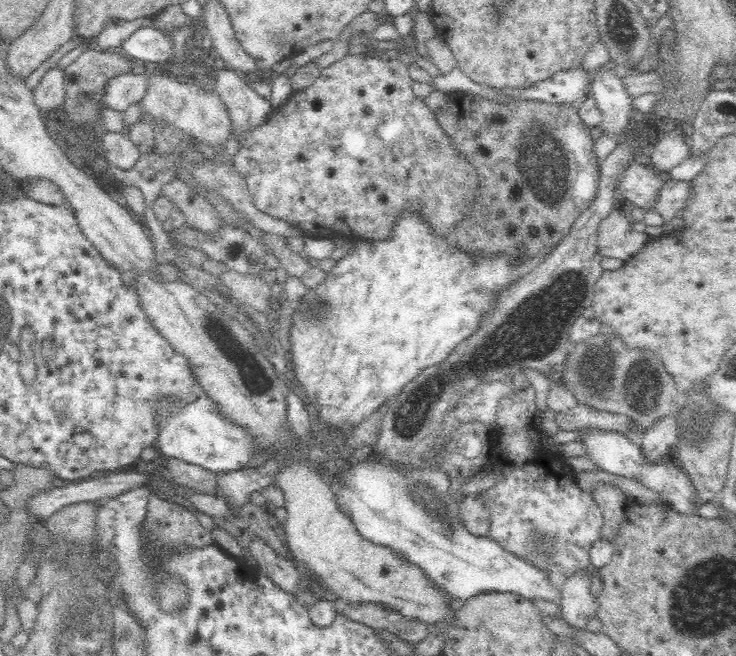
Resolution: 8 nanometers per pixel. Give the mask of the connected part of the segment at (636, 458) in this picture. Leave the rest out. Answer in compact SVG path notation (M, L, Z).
M594 428L583 429L582 431L587 431L581 438L581 443L587 450L587 457L602 470L620 477L633 479L636 486L645 485L655 490L658 492L662 504L668 505L670 509L674 509L678 513L698 514L700 506L697 506L694 500L694 485L690 481L690 475L682 470L680 464L672 466L672 464L666 464L664 459L656 462L656 464L648 462L643 458L642 442L634 444L628 438L628 435L618 432L607 432L606 430L596 430Z

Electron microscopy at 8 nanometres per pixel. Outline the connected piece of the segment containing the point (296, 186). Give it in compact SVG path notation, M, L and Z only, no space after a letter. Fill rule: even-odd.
M349 53L321 69L316 80L301 95L292 98L291 103L284 104L283 108L272 109L269 117L260 126L251 128L243 134L232 163L245 178L248 192L256 208L265 214L285 220L291 225L299 226L302 236L331 237L338 241L344 238L352 238L354 241L384 240L392 234L393 224L399 216L416 209L430 223L436 235L453 236L455 226L473 207L473 198L479 188L479 179L473 164L461 157L452 139L438 124L434 111L422 99L414 95L412 82L410 68L396 59L383 60L379 57Z

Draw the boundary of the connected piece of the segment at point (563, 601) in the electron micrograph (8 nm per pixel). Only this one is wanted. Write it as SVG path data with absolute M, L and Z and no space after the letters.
M594 568L591 574L574 574L567 578L566 583L560 589L558 606L566 624L574 627L574 631L583 629L588 621L597 614L599 602L592 595L592 582L595 576L600 576L598 569Z

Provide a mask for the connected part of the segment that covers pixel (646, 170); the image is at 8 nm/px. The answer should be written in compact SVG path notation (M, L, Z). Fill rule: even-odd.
M632 160L616 178L614 192L619 199L628 199L635 207L644 211L656 200L666 179L665 175L657 172L652 166L639 165Z

